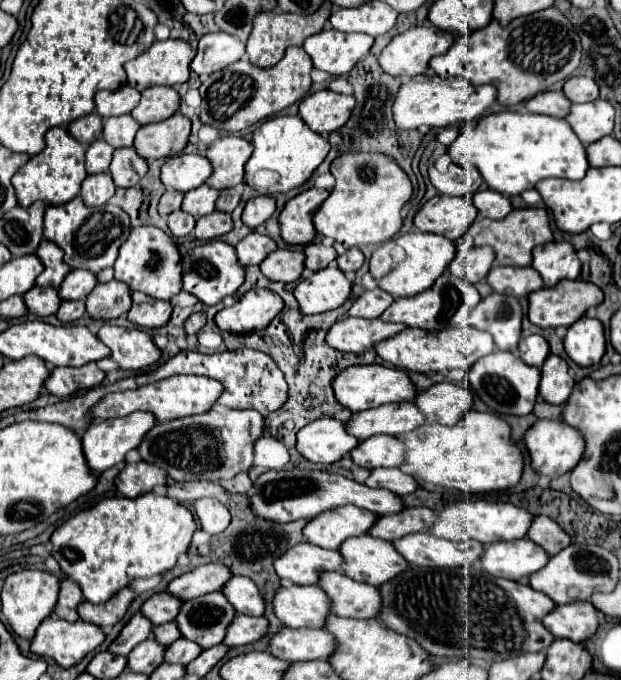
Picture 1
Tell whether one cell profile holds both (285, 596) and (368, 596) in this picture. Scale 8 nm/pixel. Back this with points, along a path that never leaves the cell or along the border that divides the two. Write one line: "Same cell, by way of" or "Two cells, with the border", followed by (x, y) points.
Two cells, with the border (317, 584), (317, 586), (320, 587), (320, 589), (323, 589), (324, 593), (326, 593), (327, 595), (328, 601), (330, 602), (329, 608), (331, 614)

